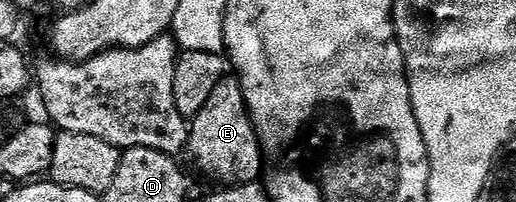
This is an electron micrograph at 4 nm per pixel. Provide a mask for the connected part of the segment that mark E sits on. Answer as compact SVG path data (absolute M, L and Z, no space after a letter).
M227 74L216 84L207 103L191 119L189 127L184 152L196 171L210 178L228 180L227 182L252 180L258 176L256 174L262 166L261 157L264 156L262 144L250 118L242 85L235 75Z

